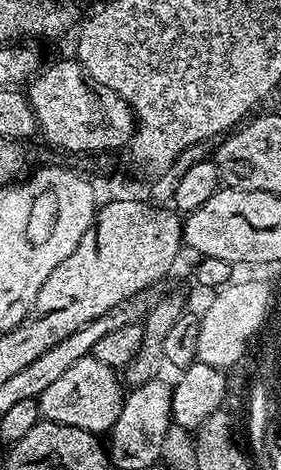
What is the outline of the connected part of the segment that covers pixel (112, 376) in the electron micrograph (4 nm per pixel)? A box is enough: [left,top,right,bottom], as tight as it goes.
[40,353,124,433]

